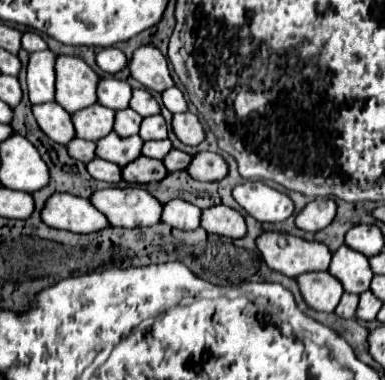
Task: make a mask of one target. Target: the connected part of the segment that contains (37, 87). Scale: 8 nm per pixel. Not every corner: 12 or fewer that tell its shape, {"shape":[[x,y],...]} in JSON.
{"shape":[[31,52],[27,92],[31,104],[55,100],[55,54]]}

